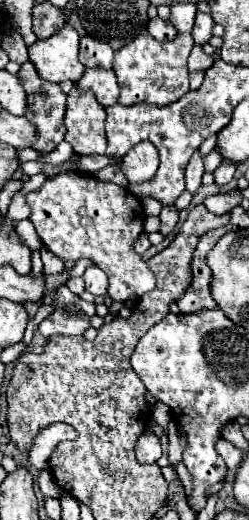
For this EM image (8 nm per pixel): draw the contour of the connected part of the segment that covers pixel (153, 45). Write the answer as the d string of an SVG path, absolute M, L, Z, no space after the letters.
M148 33L138 35L132 43L116 51L114 57L114 73L120 85L118 103L136 105L136 103L152 103L152 105L170 105L188 93L188 69L186 61L194 47L192 35L176 35L170 43L160 43Z

